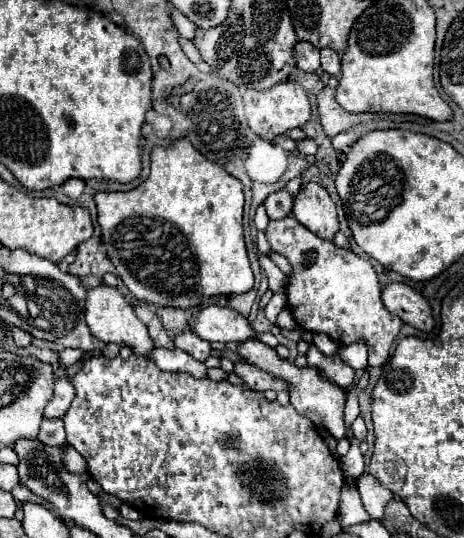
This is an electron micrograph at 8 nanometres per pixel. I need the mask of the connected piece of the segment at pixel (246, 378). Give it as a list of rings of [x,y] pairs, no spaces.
[[[245,360],[235,364],[235,370],[237,370],[237,376],[243,378],[243,382],[251,388],[251,390],[259,390],[259,392],[265,392],[265,390],[275,390],[275,392],[281,392],[281,390],[289,390],[289,382],[283,380],[283,378],[277,378],[269,372],[263,372],[251,364],[247,364]]]

